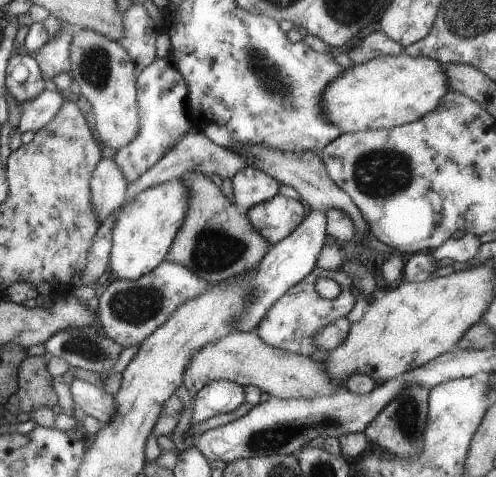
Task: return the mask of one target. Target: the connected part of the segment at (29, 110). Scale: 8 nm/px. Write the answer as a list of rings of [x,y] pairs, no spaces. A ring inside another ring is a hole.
[[[45,89],[33,99],[19,102],[17,131],[21,133],[32,131],[35,133],[43,128],[53,118],[63,102],[60,92]]]

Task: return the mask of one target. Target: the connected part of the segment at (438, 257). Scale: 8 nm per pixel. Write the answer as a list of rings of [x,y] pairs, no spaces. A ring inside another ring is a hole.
[[[469,232],[460,233],[447,238],[447,240],[443,240],[443,244],[432,249],[429,256],[431,256],[435,262],[447,262],[454,265],[471,260],[471,258],[475,256],[475,252],[477,252],[479,246],[479,240],[473,234]]]

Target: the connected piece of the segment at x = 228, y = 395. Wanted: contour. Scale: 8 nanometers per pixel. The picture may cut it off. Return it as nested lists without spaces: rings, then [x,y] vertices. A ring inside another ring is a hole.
[[[227,380],[209,382],[194,396],[191,425],[229,413],[243,403],[243,388]]]

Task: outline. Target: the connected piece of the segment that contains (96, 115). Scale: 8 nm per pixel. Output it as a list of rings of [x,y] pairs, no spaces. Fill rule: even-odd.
[[[74,29],[74,36],[70,46],[70,72],[77,83],[78,93],[91,105],[93,112],[93,133],[98,142],[102,142],[112,150],[119,150],[129,144],[138,132],[138,113],[136,106],[136,89],[133,80],[134,65],[131,63],[127,52],[123,50],[117,41],[108,40],[104,35],[88,29]]]

